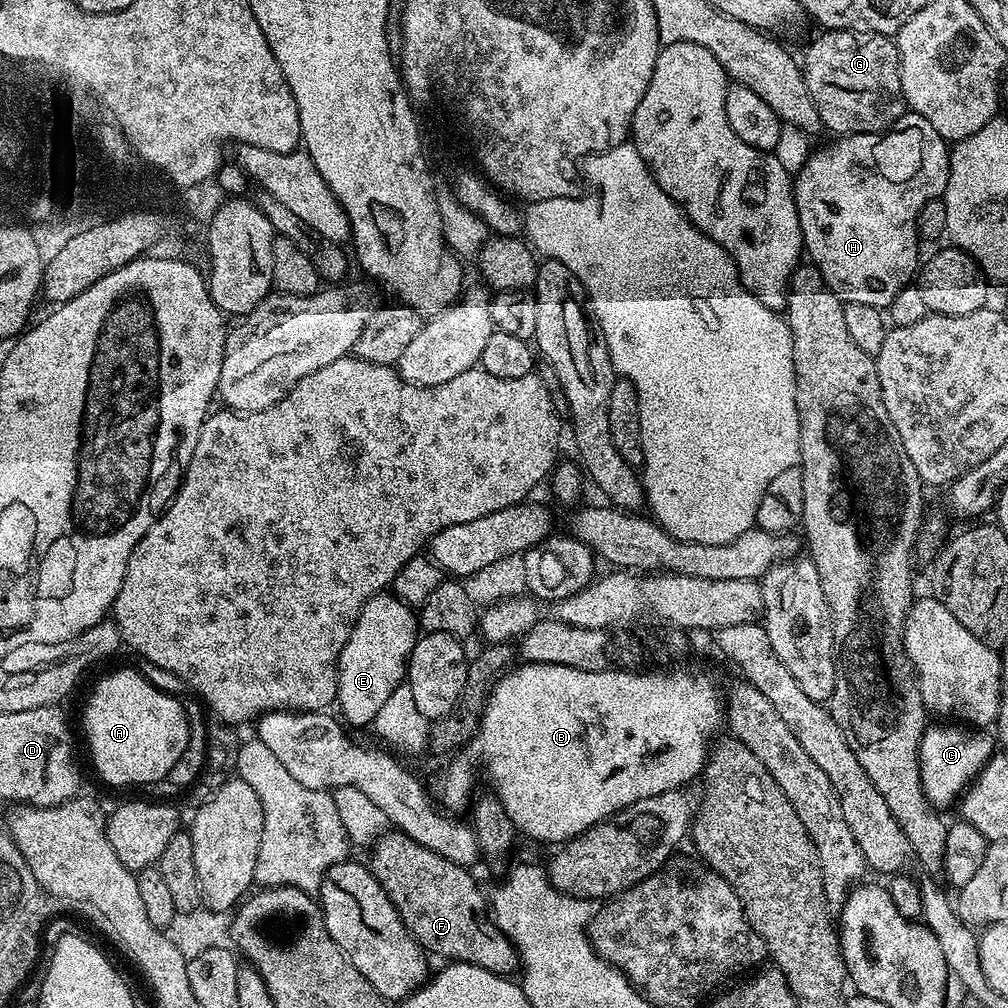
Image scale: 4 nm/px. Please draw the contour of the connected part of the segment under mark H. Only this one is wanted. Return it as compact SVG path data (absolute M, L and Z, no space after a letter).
M909 111L907 114L899 116L892 123L892 127L885 131L859 132L853 136L837 135L833 140L836 140L833 144L828 144L825 148L818 149L817 152L815 149L794 176L792 193L794 194L794 202L798 210L798 222L802 230L802 238L804 239L804 252L807 259L815 264L816 269L822 274L822 278L828 283L830 290L836 292L839 300L843 300L845 304L862 302L864 306L874 306L884 310L889 307L889 304L894 302L895 296L904 287L913 283L914 277L921 267L922 255L920 256L920 247L922 247L922 241L916 235L918 210L922 206L926 206L926 202L939 200L944 195L946 182L948 181L950 144L949 141L943 140L940 137L938 130L934 130L934 126L930 126L930 122L926 122L926 118L922 118L914 111Z

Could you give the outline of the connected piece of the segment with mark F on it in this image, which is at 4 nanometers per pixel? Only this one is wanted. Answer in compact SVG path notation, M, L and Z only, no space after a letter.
M399 830L385 831L371 845L370 851L374 878L384 887L390 902L394 902L398 914L403 918L406 930L419 942L425 953L433 957L445 956L443 959L448 962L482 966L482 970L490 970L499 976L511 977L512 971L520 968L515 946L496 927L496 921L490 915L489 897L480 889L479 882L471 876L473 873L469 869L459 868L454 862L442 858L442 854L428 850Z

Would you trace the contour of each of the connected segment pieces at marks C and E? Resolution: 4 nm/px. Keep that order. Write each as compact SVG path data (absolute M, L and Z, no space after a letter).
M956 722L932 723L925 727L922 734L922 742L920 743L920 781L922 782L922 790L929 804L937 809L948 808L952 803L953 807L963 797L968 785L979 776L980 771L986 766L988 759L994 754L994 747L992 748L993 737L991 735L988 737L984 733L987 731L973 730L971 727L961 726Z
M395 594L372 596L366 601L336 663L336 704L338 709L340 708L339 715L345 725L353 724L356 728L364 728L375 721L378 710L382 710L383 704L390 699L390 694L394 694L399 684L405 683L408 656L414 650L417 639L418 616L413 605L404 603Z

